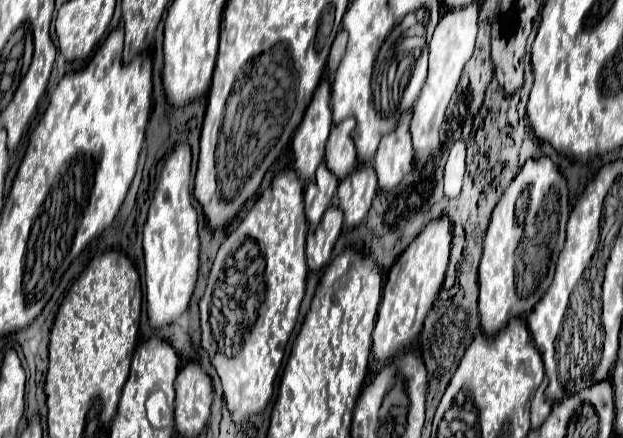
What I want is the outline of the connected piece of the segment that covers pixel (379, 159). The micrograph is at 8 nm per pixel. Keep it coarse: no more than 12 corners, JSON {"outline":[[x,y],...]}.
{"outline":[[410,111],[384,135],[374,157],[380,189],[414,167]]}

